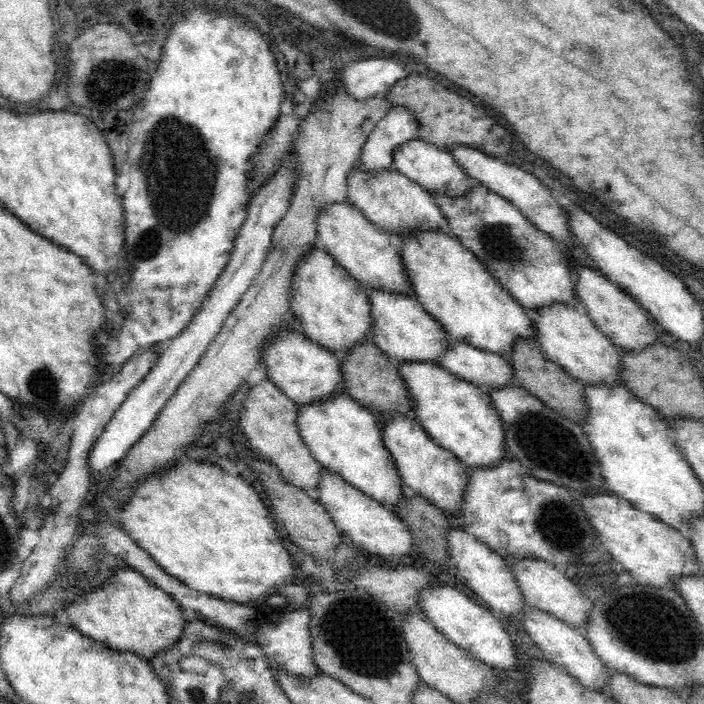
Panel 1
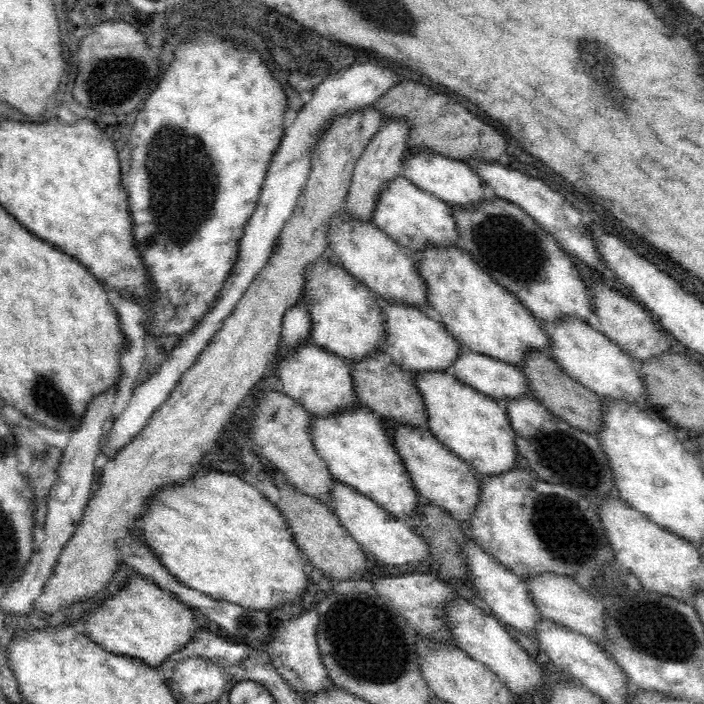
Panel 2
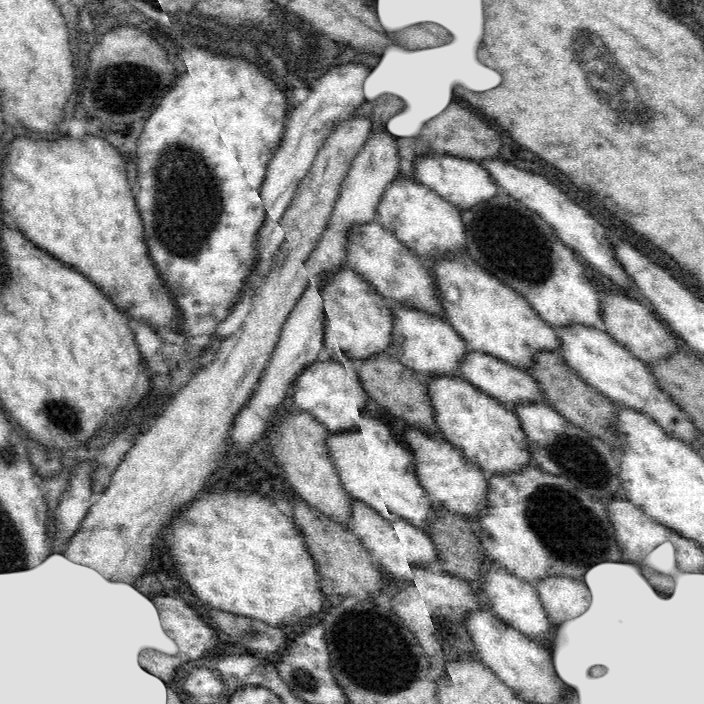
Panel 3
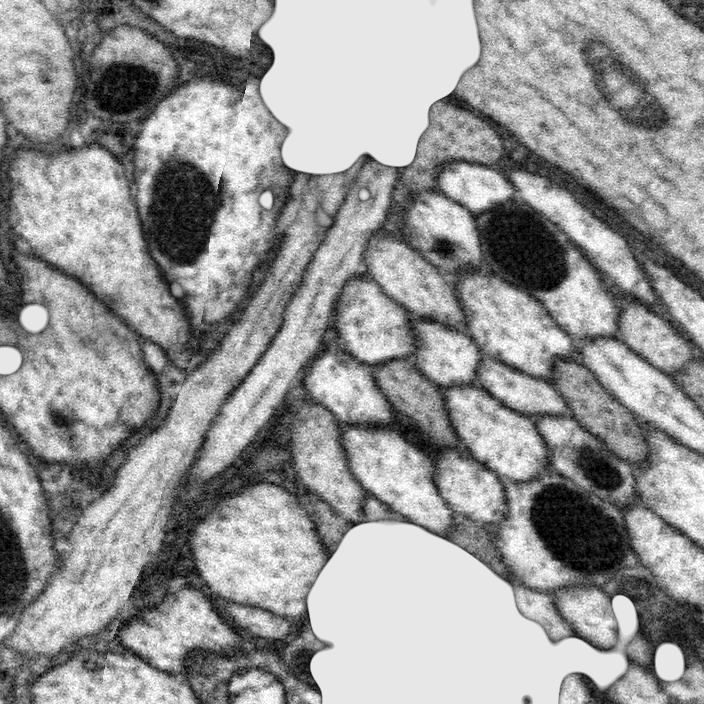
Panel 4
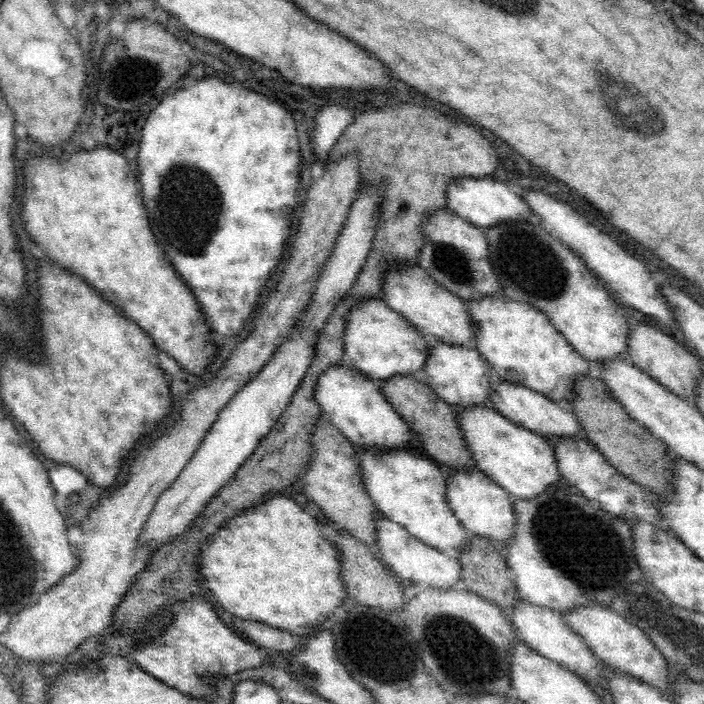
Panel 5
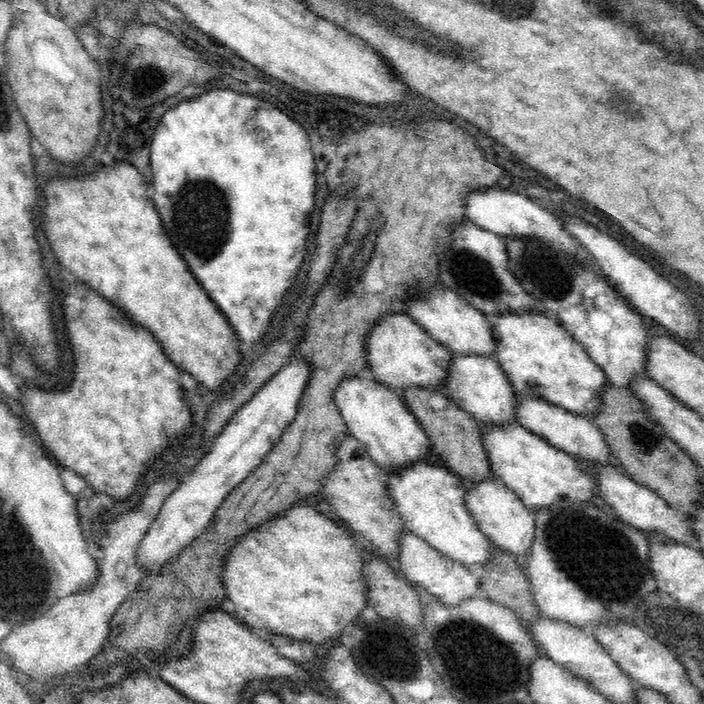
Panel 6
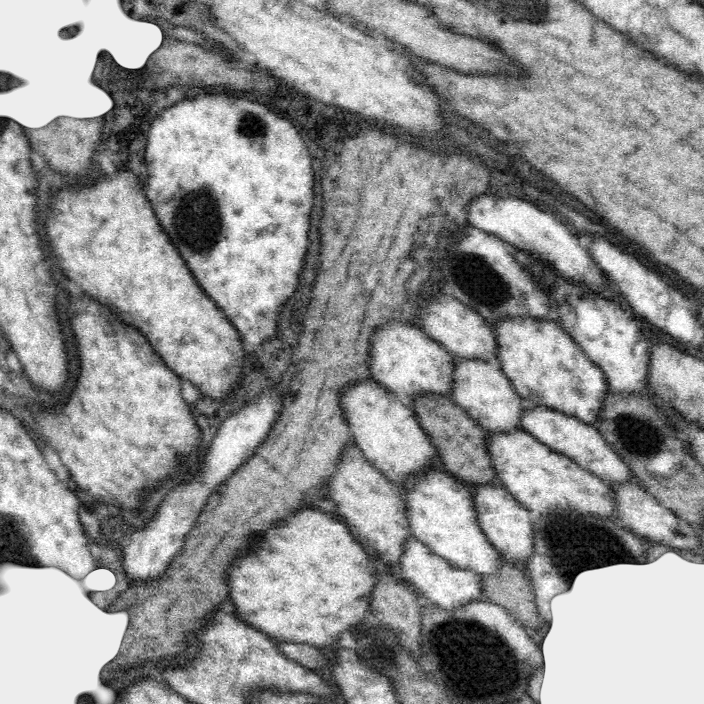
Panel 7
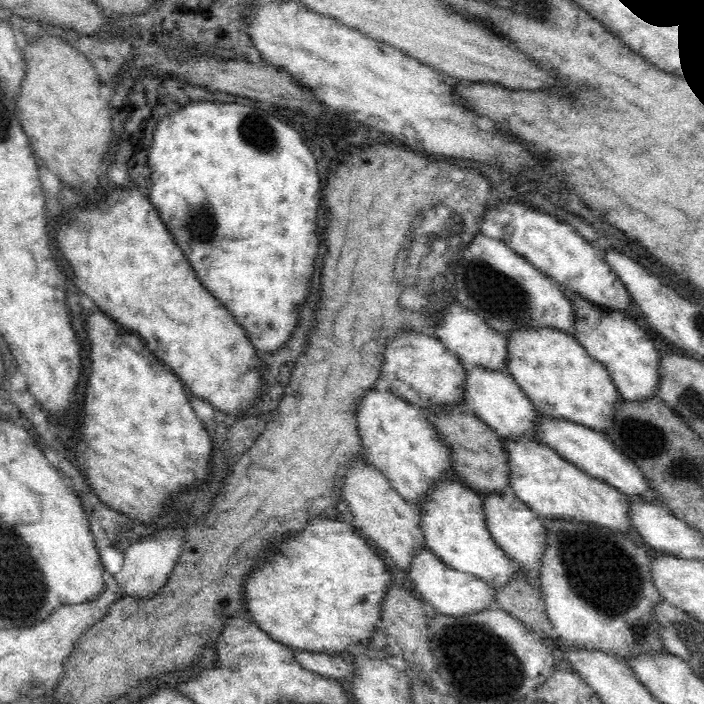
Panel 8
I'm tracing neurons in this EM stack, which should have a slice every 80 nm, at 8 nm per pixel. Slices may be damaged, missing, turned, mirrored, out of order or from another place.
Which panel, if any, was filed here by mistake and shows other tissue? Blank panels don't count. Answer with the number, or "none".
none

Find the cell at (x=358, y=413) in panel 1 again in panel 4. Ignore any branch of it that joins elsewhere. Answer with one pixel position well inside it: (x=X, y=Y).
(x=391, y=468)

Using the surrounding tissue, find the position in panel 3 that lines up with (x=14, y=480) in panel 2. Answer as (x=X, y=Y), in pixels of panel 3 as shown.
(x=17, y=488)

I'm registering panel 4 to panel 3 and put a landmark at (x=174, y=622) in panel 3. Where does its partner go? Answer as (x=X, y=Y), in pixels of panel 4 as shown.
(x=173, y=605)

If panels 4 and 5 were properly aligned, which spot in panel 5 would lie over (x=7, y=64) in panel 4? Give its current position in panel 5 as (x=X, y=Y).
(x=9, y=55)

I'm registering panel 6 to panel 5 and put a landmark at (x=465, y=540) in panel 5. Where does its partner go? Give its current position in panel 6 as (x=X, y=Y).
(x=474, y=543)

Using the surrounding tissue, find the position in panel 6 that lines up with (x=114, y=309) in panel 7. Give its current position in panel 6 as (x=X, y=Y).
(x=123, y=312)

